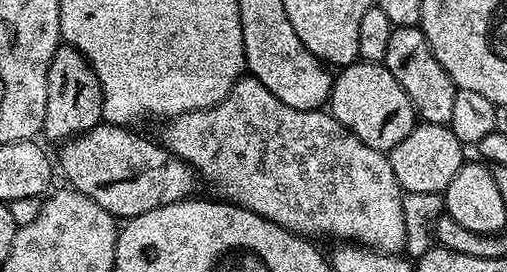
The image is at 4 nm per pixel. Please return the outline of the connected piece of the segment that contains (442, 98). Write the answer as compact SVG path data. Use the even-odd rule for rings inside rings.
M420 25L398 26L393 29L383 64L391 72L391 76L395 76L399 84L403 84L403 92L407 92L421 122L440 126L448 124L455 105L457 85L451 80L451 76L447 76L443 64L435 60L435 52L431 52L431 44L427 44L427 36Z

